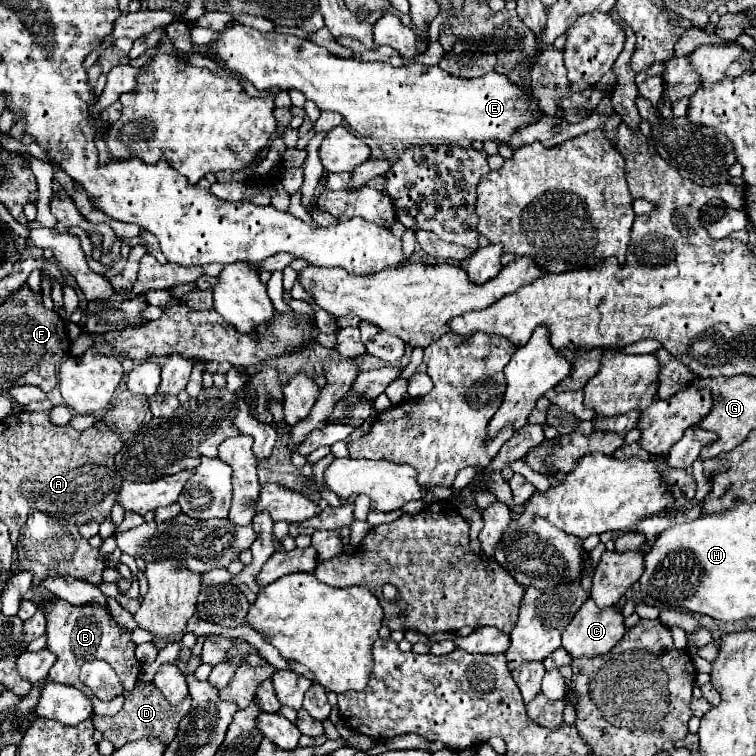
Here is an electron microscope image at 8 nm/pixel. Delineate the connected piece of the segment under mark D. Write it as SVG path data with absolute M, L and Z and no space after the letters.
M138 681L132 691L124 691L122 695L124 695L126 703L120 709L120 713L116 713L112 717L94 717L92 719L94 729L100 731L102 737L114 745L114 749L120 749L122 745L136 741L136 739L142 739L142 737L158 737L158 739L162 739L162 743L170 743L176 737L180 721L188 715L190 707L192 707L190 697L186 697L184 701L180 701L176 705L168 703L160 695L160 691L154 687L154 683Z

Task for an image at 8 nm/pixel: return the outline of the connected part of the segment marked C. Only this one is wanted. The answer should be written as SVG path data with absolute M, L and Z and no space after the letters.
M588 599L562 633L562 647L572 657L596 657L608 653L624 633L624 615L616 605L600 609Z

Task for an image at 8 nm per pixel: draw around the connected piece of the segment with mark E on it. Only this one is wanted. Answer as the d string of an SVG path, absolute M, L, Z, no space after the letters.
M230 25L220 33L220 39L210 45L218 53L218 57L240 75L244 75L256 89L266 91L272 87L280 89L298 89L306 95L306 99L314 101L322 111L336 111L344 117L344 121L354 129L354 133L362 137L370 137L380 143L390 141L406 141L414 145L414 141L496 141L510 143L514 131L538 123L542 119L540 105L532 91L524 91L520 85L510 81L506 75L486 73L476 79L454 77L440 67L426 67L422 63L414 63L410 67L392 67L388 63L366 63L360 59L340 59L330 55L324 47L298 39L292 35L280 33L260 33L248 25Z

